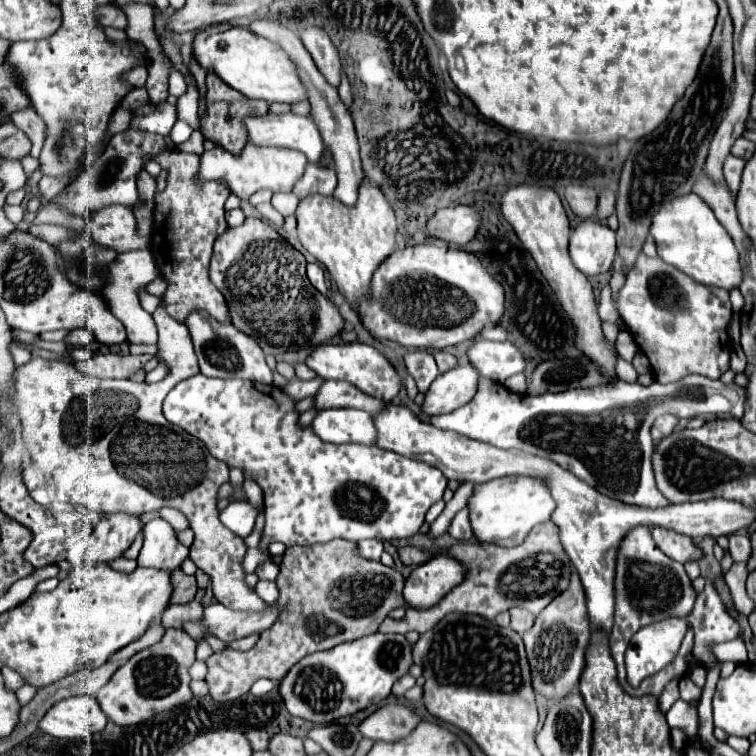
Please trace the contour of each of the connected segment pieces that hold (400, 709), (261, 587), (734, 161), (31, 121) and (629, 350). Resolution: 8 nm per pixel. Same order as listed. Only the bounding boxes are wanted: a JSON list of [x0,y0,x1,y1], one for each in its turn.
[[359,703,419,741],[255,581,279,605],[723,157,745,195],[11,107,45,157],[615,329,639,361]]

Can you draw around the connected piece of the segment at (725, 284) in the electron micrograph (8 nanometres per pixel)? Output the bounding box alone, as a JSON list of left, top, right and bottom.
[651,193,743,291]

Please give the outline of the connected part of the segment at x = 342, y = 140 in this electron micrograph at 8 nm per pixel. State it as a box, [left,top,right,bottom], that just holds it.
[249,17,363,207]

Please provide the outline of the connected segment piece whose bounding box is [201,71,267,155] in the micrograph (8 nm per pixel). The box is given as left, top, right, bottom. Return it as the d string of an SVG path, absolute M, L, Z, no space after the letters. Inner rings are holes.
M213 71L207 73L207 97L205 97L205 115L201 117L201 133L207 141L213 141L217 147L233 153L233 155L241 155L241 151L245 149L245 145L249 143L249 133L245 127L245 119L247 117L255 117L255 115L265 115L265 101L251 101L247 99L243 93L235 91L233 87L229 87L227 83L223 83L217 75L213 75Z

